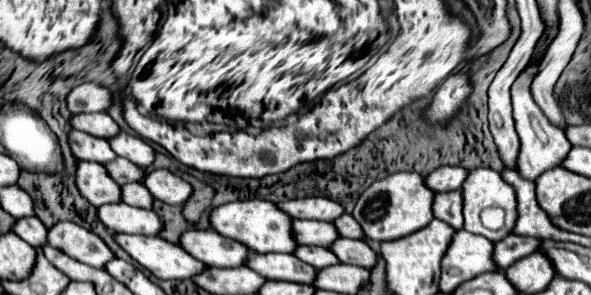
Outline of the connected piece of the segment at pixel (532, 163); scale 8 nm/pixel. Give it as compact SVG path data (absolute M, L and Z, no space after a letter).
M543 38L537 42L535 54L531 58L531 62L525 66L525 70L519 74L519 78L513 82L511 86L511 100L513 100L513 120L515 120L515 130L519 136L519 156L517 156L517 168L521 172L521 176L525 176L527 180L535 180L541 172L555 168L561 164L561 158L565 158L565 152L571 150L569 140L565 140L565 134L561 128L553 126L545 114L541 112L541 108L537 106L537 102L533 100L531 94L531 82L539 72L539 64L541 64L541 54L543 54Z

